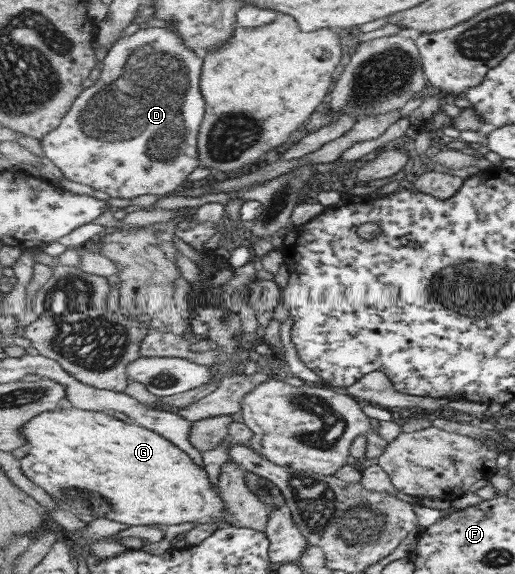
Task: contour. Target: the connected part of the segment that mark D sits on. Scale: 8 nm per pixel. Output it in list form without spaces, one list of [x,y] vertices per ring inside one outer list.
[[[142,25],[139,30],[130,36],[120,38],[109,49],[104,61],[102,72],[94,85],[86,88],[76,99],[72,109],[64,116],[63,122],[40,140],[41,149],[45,156],[55,164],[70,181],[89,185],[107,193],[111,197],[130,199],[140,195],[154,195],[156,197],[166,193],[177,193],[186,187],[186,179],[190,173],[196,171],[201,165],[199,160],[199,133],[206,117],[207,100],[201,89],[203,63],[205,62],[191,47],[186,47],[183,39],[177,34],[175,27],[146,27]]]

